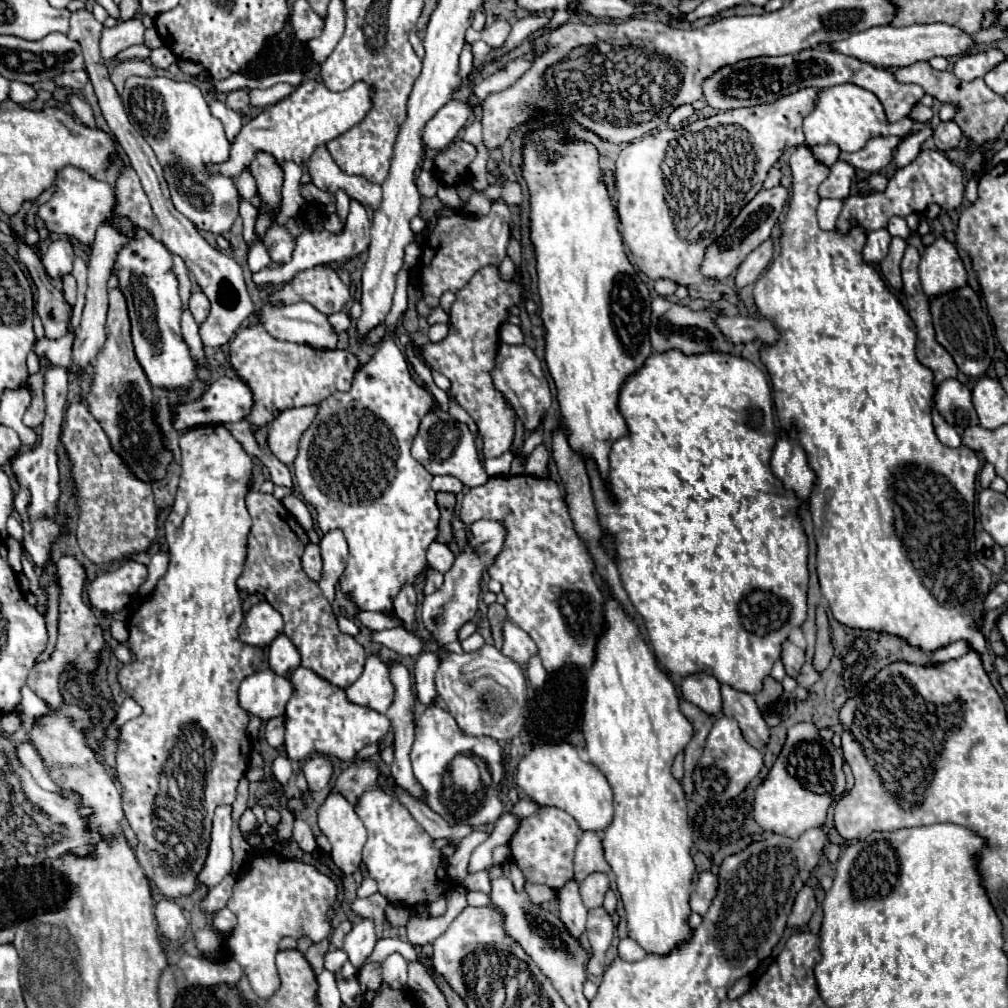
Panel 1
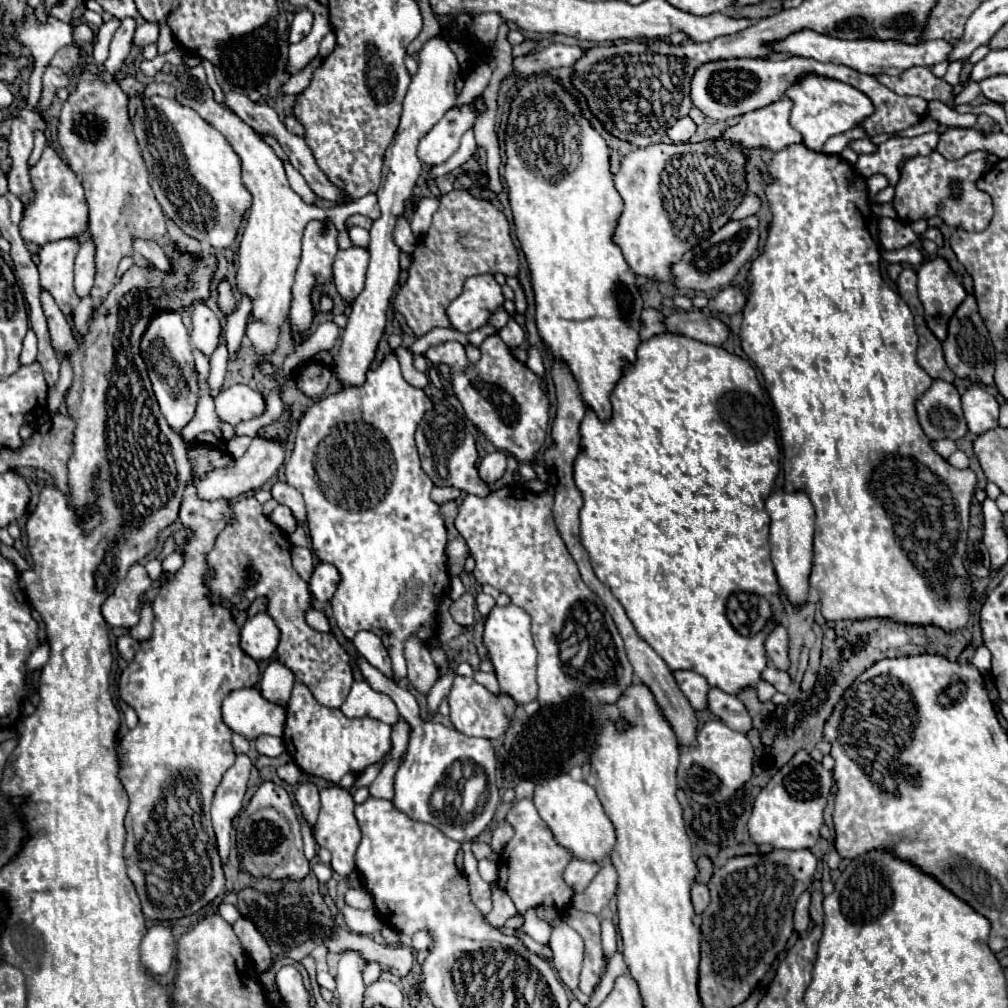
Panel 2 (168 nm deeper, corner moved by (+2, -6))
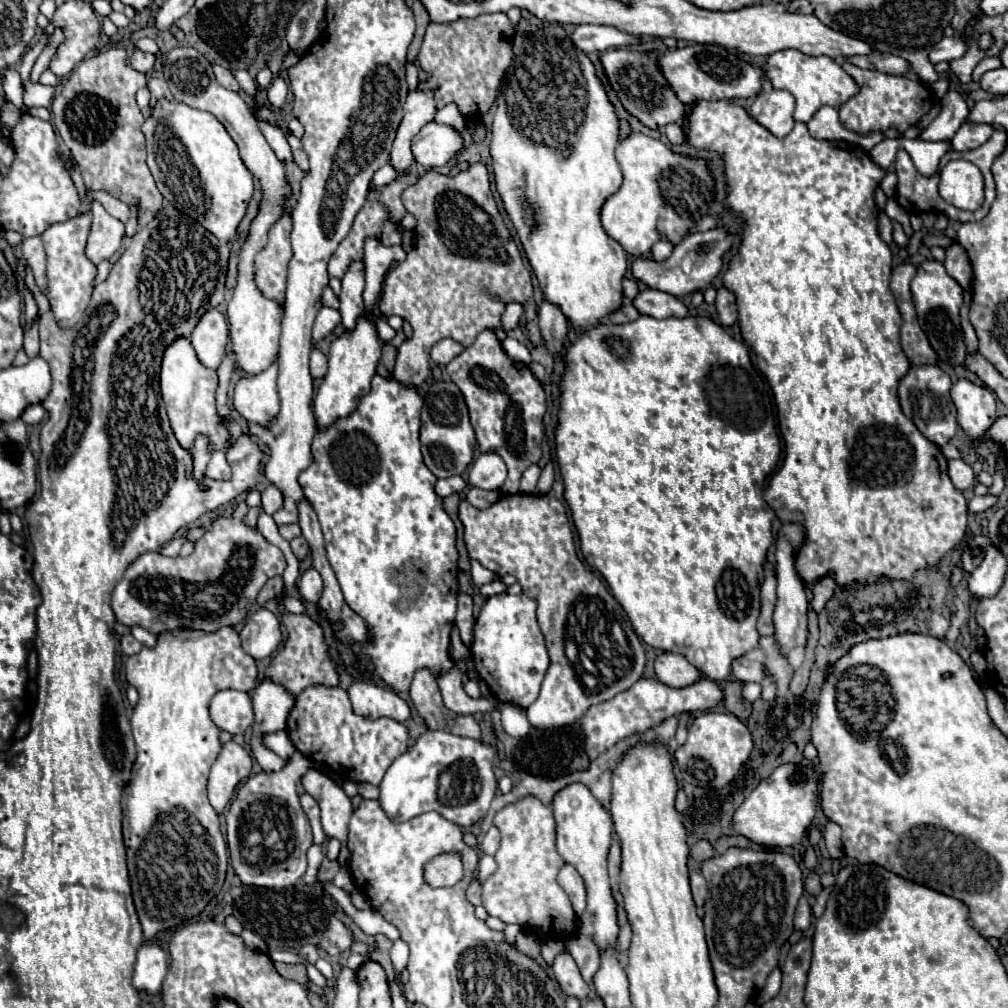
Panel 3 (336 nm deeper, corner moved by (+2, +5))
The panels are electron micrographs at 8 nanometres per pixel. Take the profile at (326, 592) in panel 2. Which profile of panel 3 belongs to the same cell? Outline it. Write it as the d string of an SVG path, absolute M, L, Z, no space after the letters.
M309 569L301 575L299 579L299 591L301 591L301 597L307 601L307 603L317 603L321 593L323 593L323 579L319 575L317 569Z

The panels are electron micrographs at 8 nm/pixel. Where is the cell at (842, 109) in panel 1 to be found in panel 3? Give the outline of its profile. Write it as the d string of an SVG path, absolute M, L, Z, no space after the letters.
M785 49L777 51L767 59L765 65L767 79L775 89L785 89L795 97L795 121L807 123L823 105L831 105L839 109L843 103L847 103L851 97L859 93L859 85L855 79L841 69L831 57L813 57L805 55L797 49Z

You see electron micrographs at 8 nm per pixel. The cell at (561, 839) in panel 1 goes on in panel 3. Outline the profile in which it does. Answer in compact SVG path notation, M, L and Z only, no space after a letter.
M525 795L523 799L505 805L495 815L493 823L501 831L501 847L495 853L497 871L483 883L483 907L489 915L499 917L505 923L519 923L523 927L535 929L543 939L569 937L577 927L577 917L565 889L555 879L565 861L555 849L555 825L549 805L543 805L535 795Z

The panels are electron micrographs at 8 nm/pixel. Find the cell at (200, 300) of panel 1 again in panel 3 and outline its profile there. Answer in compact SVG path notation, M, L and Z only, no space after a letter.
M209 309L199 319L195 329L191 331L191 343L199 357L199 361L209 367L217 369L227 347L229 339L229 323L227 317L219 309Z

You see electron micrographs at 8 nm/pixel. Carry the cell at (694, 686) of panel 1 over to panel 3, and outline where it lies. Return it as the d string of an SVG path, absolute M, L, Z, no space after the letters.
M663 653L655 659L655 673L661 683L673 689L689 687L701 679L701 673L677 653Z

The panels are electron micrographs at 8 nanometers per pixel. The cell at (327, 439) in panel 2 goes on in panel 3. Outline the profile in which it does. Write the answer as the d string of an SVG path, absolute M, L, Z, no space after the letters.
M375 375L373 383L371 383L371 391L359 401L357 409L349 417L341 417L341 419L333 421L333 425L325 427L325 429L317 429L317 433L313 437L313 445L311 445L313 463L305 471L301 471L301 475L299 475L299 485L303 489L303 495L313 505L313 509L319 517L323 537L325 537L327 561L337 575L345 603L357 615L361 615L367 621L369 631L375 637L373 643L363 643L365 653L369 653L371 661L377 665L377 679L383 679L395 691L407 691L409 685L411 685L413 673L421 667L427 667L435 673L435 671L441 671L441 669L449 669L453 665L453 661L449 657L449 633L451 633L451 627L453 627L457 593L459 593L457 591L455 525L449 519L449 515L443 511L443 499L433 489L437 477L427 469L427 465L423 463L423 457L421 457L421 449L419 449L419 411L421 411L421 405L423 405L423 397L421 397L417 385L403 385L395 377Z

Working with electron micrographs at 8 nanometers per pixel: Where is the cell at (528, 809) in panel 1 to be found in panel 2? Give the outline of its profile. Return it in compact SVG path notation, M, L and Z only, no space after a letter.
M501 824L501 826L497 826L495 830L493 830L493 836L491 836L491 848L493 848L493 852L495 854L501 854L501 850L505 848L505 844L511 840L511 836L513 836L513 828L509 826L509 824Z

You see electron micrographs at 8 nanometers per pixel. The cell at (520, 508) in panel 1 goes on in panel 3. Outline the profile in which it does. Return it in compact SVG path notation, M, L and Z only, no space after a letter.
M513 493L499 497L487 509L473 507L467 499L459 503L459 519L465 525L465 543L471 559L477 559L495 575L513 575L523 593L537 601L537 621L545 637L549 653L549 669L541 683L535 703L527 707L527 717L533 727L563 727L583 717L583 713L597 703L613 699L617 693L629 689L641 679L645 667L645 651L633 627L621 617L621 605L605 589L605 585L583 565L577 557L571 525L565 505L551 495Z

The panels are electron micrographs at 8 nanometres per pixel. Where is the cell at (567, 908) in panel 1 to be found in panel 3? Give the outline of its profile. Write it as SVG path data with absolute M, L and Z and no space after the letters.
M561 951L555 957L553 973L555 973L555 979L557 979L559 987L567 995L575 995L579 999L585 999L589 995L589 985L581 977L581 973L577 969L577 963L575 963L575 959L573 959L573 955L569 951Z

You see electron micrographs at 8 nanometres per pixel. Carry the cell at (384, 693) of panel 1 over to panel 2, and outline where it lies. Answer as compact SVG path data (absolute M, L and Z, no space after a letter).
M359 680L351 686L351 692L347 700L341 706L341 712L347 718L375 718L385 724L395 724L399 720L399 710L395 702L381 694L375 692L365 680Z

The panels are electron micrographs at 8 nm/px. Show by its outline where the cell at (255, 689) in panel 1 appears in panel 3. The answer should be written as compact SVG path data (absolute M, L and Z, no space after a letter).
M237 689L219 691L213 697L209 711L215 725L219 725L223 731L229 731L233 735L243 735L255 721L249 693Z

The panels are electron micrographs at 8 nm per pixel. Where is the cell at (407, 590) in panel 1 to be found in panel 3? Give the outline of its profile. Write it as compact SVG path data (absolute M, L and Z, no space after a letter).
M419 669L411 683L411 701L429 729L445 729L463 737L481 737L479 725L471 715L459 715L443 705L437 681L429 669Z

